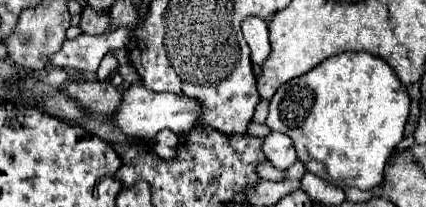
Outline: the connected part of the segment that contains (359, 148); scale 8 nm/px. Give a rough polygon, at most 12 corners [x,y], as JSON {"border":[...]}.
{"border":[[344,52],[282,84],[266,124],[308,172],[372,190],[410,96]]}

